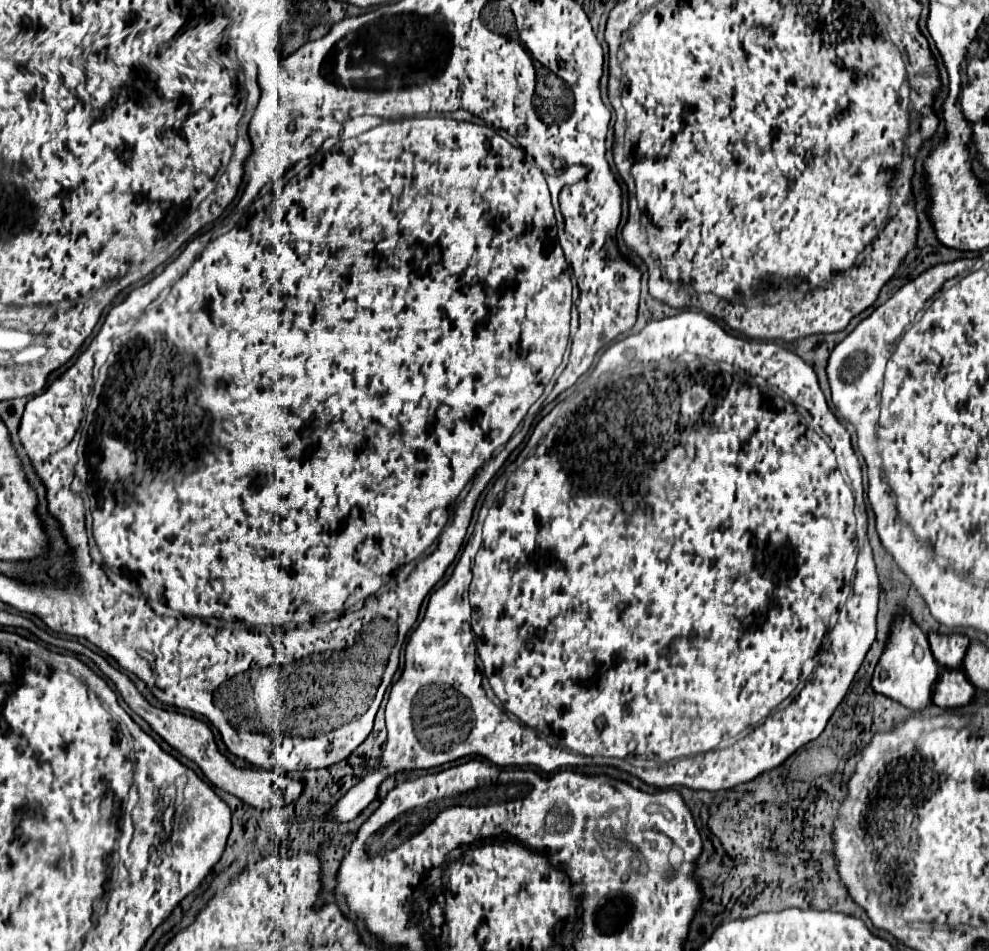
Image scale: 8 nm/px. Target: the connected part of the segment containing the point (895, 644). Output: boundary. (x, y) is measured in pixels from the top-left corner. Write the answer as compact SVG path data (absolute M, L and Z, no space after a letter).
M909 617L897 619L891 629L889 643L881 655L881 661L873 673L873 683L871 683L873 689L877 693L883 693L899 701L901 705L913 711L923 711L933 705L933 693L935 693L939 675L941 675L941 667L931 653L927 635L919 627L915 627Z

